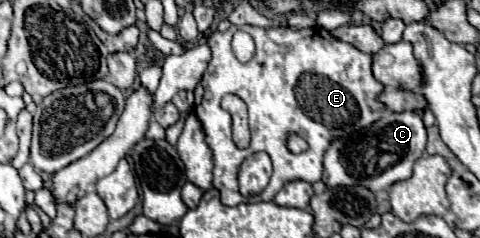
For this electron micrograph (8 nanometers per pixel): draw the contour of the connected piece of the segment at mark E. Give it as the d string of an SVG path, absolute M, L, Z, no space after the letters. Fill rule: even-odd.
M232 25L224 33L212 31L208 45L212 49L212 61L208 63L198 89L194 89L194 111L202 121L206 141L214 153L214 187L220 191L224 205L272 201L288 181L318 181L322 177L322 155L330 145L330 139L350 135L374 123L386 111L386 107L376 101L376 95L384 87L370 71L372 55L358 51L350 43L334 39L322 27L292 31L290 27L262 29L252 25ZM238 29L250 33L256 43L256 53L248 63L240 63L230 45L232 35ZM226 93L238 95L248 105L248 123L252 133L248 149L240 149L232 141L232 117L220 107L220 99ZM292 133L308 141L310 147L306 153L294 155L288 147L276 147L276 137L284 141ZM258 151L266 151L270 155L274 173L270 185L260 193L260 197L246 199L238 193L236 175L240 163Z

